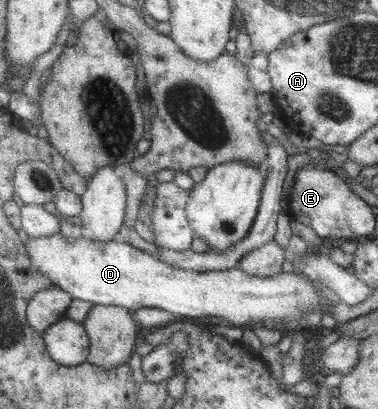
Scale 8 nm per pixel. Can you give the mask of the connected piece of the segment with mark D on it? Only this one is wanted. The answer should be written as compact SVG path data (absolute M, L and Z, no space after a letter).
M62 231L52 236L29 237L26 245L31 261L40 272L50 276L56 285L67 290L72 299L91 302L93 305L121 306L132 312L142 307L156 308L178 315L180 319L218 316L230 325L241 328L252 328L258 324L265 326L276 324L276 328L282 327L286 330L293 324L305 323L302 312L307 308L325 310L329 304L319 295L319 291L312 287L310 279L294 270L289 273L280 272L274 276L250 276L237 267L206 272L172 268L123 241L110 239L102 242L85 235L69 241Z

